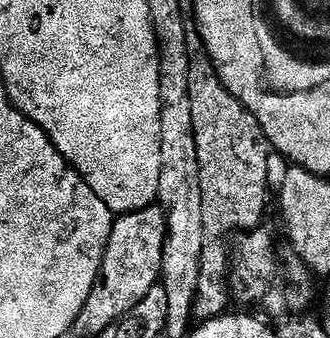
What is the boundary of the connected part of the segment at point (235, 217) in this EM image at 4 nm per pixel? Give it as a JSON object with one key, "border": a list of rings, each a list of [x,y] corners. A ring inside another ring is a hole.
{"border":[[[216,92],[212,96],[212,106],[206,106],[208,100],[200,100],[200,104],[192,106],[192,122],[196,132],[196,152],[200,156],[200,188],[204,192],[204,250],[201,252],[200,288],[194,302],[195,317],[200,320],[219,317],[228,309],[232,300],[228,291],[230,234],[255,230],[263,225],[266,214],[266,194],[270,190],[268,184],[268,160],[272,147],[262,130],[261,122],[256,120],[253,111],[241,97],[232,102],[224,92]]]}

